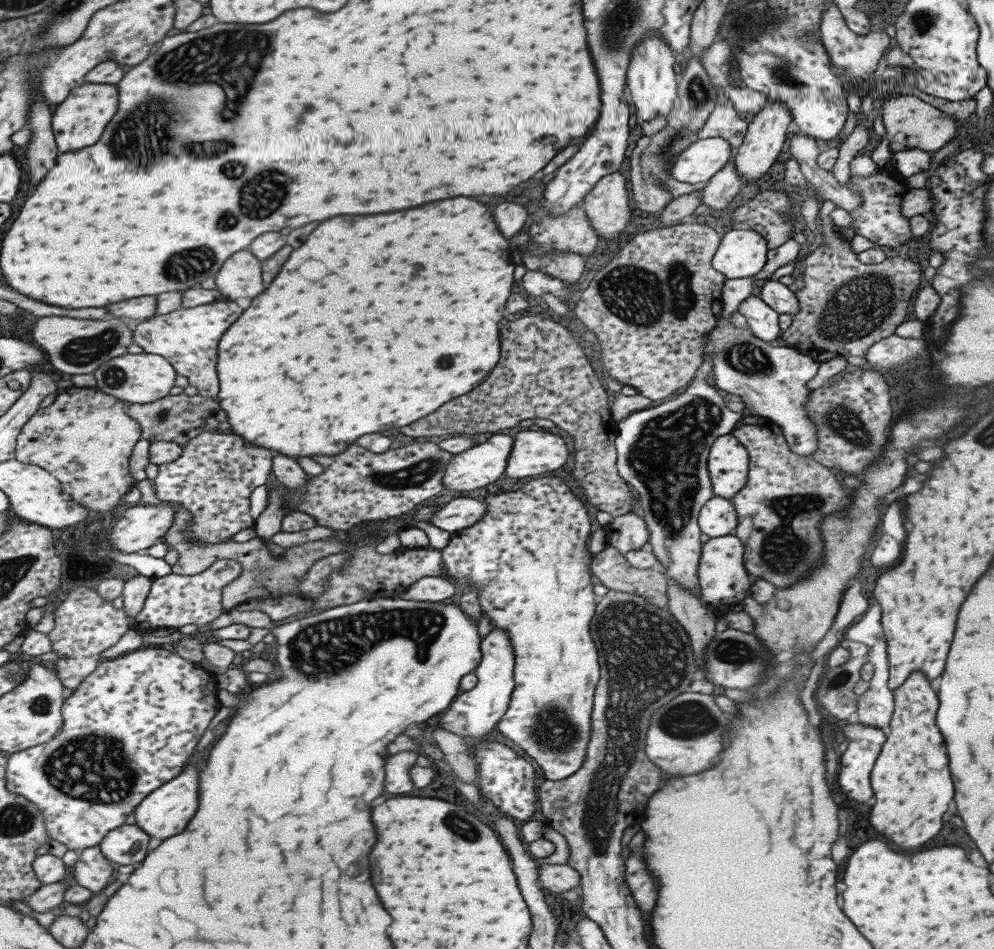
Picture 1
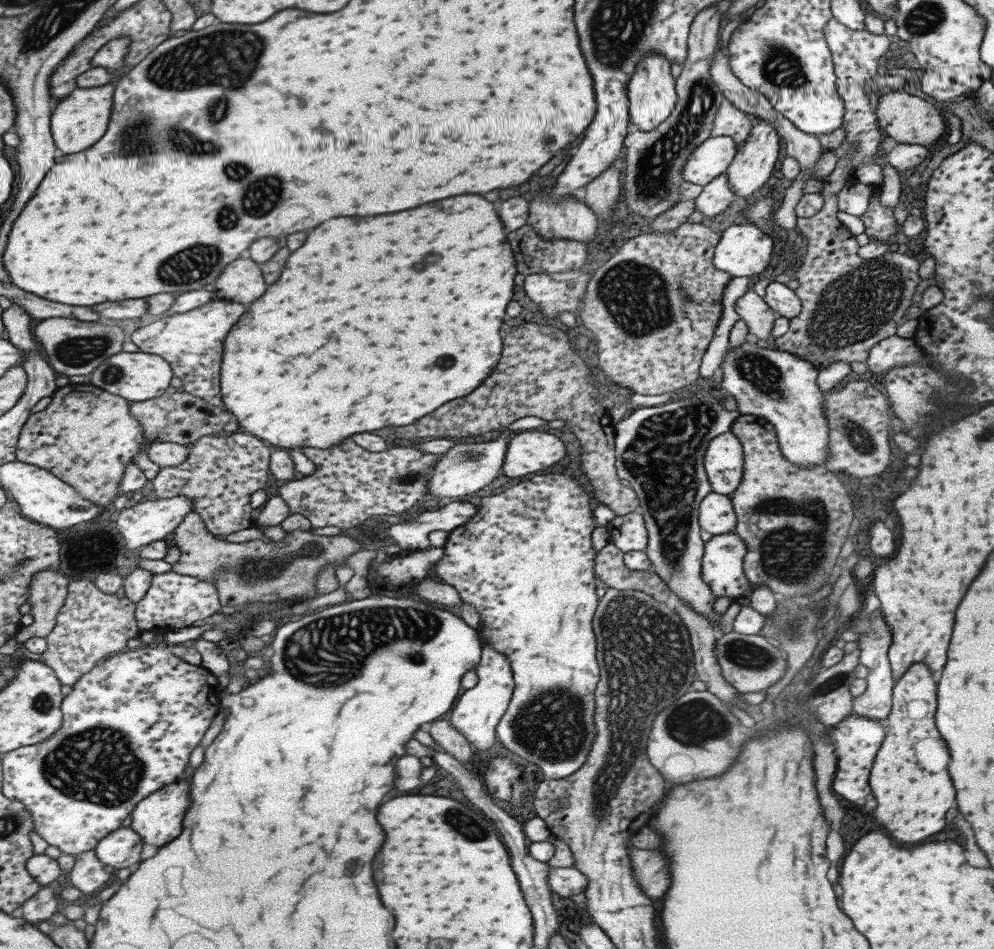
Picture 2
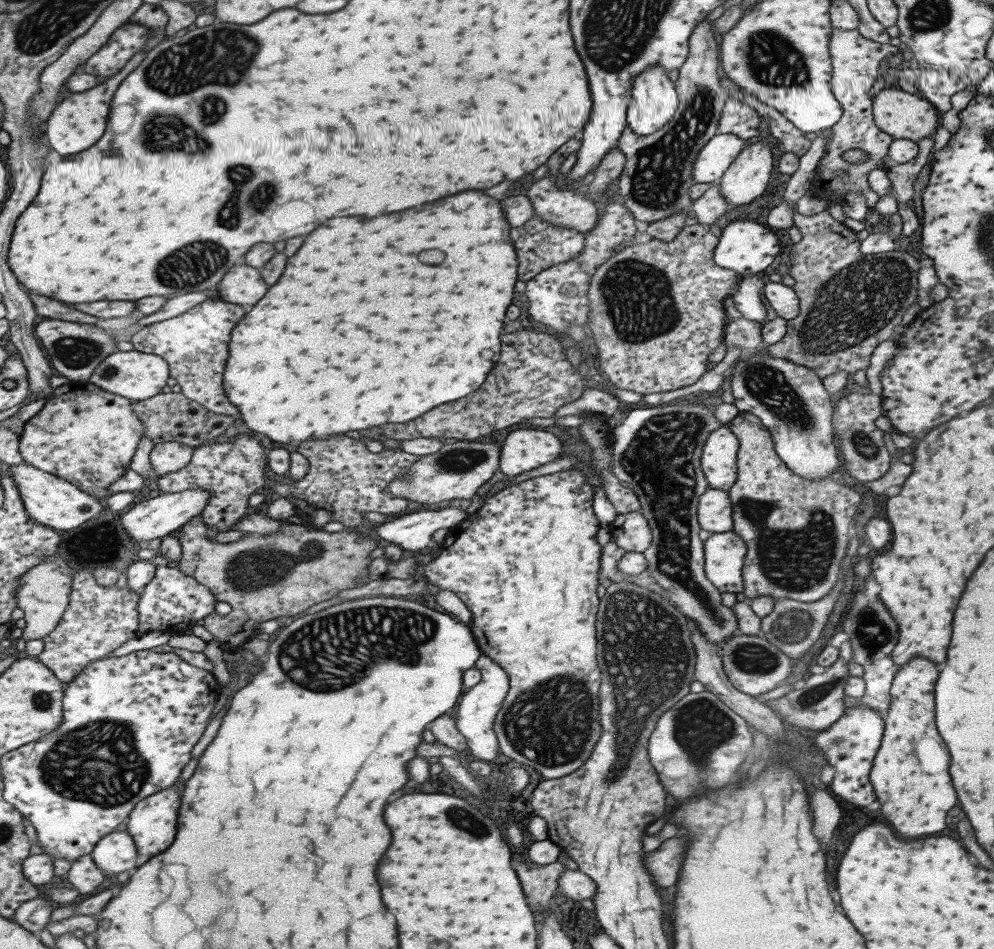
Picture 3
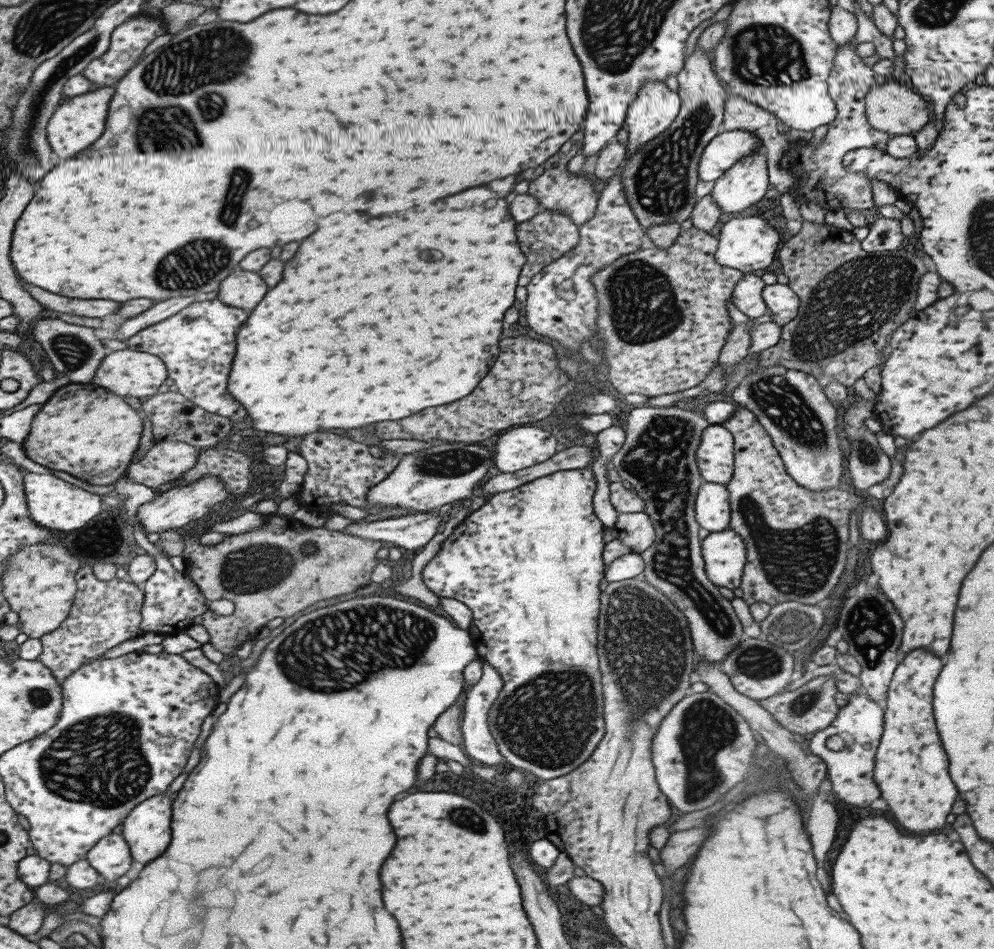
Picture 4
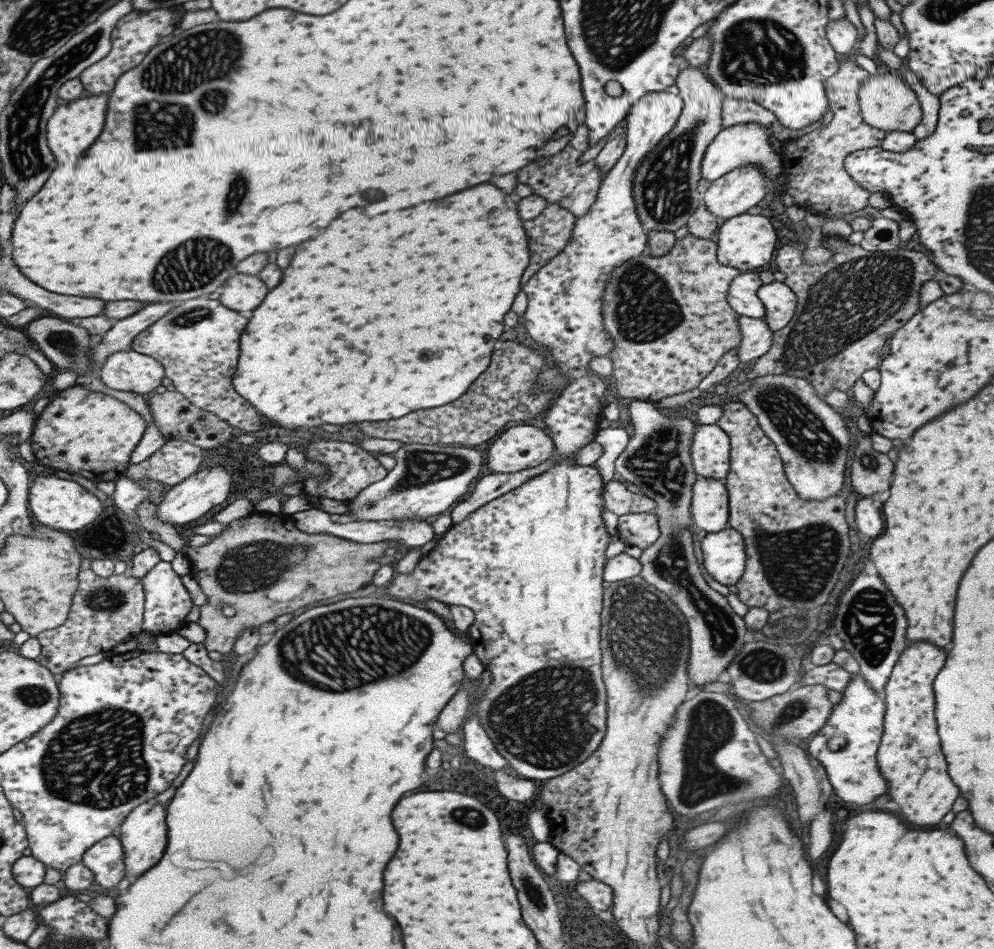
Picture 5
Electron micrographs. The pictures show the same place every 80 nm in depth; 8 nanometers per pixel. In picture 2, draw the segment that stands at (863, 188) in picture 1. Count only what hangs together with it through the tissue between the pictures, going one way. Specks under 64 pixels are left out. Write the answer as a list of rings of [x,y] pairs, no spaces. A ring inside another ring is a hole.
[[[874,186],[871,190],[867,208],[859,216],[859,220],[863,223],[864,233],[869,238],[888,243],[900,225],[896,224],[891,209],[879,205],[878,195],[881,188]]]

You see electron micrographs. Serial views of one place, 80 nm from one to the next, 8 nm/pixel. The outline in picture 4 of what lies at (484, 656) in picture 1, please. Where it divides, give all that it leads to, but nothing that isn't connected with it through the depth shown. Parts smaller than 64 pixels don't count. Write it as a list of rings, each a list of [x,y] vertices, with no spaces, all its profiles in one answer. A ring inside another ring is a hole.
[[[483,660],[482,675],[480,679],[465,692],[466,697],[462,707],[462,718],[460,719],[460,731],[462,734],[461,750],[473,762],[483,762],[487,766],[499,764],[501,762],[501,755],[497,750],[495,741],[491,738],[491,733],[487,727],[487,713],[491,703],[497,698],[497,693],[501,688],[502,682],[498,672],[495,672],[493,666],[489,666]]]

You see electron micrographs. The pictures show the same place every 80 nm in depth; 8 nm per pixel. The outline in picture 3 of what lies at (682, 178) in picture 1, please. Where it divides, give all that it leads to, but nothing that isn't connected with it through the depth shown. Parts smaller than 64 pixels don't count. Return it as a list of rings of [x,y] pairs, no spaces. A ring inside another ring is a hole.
[[[715,134],[709,138],[693,161],[694,182],[717,182],[747,142],[734,134]]]

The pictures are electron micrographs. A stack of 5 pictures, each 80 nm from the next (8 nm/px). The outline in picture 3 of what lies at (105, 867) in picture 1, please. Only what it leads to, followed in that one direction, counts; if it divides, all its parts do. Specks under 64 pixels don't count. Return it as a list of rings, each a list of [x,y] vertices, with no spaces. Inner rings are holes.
[[[88,854],[71,861],[66,875],[67,882],[81,894],[81,897],[89,896],[89,893],[95,890],[95,886],[99,886],[105,877],[104,872],[92,863]]]

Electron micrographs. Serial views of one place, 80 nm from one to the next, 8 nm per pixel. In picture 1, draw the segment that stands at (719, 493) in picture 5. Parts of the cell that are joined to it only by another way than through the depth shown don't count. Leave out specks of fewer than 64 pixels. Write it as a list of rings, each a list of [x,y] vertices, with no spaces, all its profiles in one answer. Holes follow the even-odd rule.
[[[713,495],[701,506],[697,525],[709,538],[729,535],[736,527],[736,513],[730,499]]]

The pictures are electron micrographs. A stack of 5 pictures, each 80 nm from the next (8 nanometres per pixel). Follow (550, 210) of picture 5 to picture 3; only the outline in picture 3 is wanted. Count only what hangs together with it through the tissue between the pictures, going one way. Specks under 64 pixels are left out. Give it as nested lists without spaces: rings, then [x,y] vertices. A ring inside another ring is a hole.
[[[533,215],[523,226],[519,228],[511,228],[509,230],[513,246],[517,248],[517,260],[519,260],[519,268],[517,268],[517,278],[527,282],[532,276],[538,272],[544,271],[546,268],[565,262],[566,260],[576,257],[584,244],[584,234],[573,229],[565,227],[556,227],[549,224],[546,220],[540,219]]]

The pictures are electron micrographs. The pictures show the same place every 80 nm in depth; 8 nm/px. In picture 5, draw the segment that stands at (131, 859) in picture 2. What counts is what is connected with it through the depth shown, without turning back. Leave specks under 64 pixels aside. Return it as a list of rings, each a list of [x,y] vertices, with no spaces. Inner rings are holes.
[[[109,835],[87,848],[80,862],[93,873],[97,886],[115,888],[125,877],[123,857],[119,839]]]

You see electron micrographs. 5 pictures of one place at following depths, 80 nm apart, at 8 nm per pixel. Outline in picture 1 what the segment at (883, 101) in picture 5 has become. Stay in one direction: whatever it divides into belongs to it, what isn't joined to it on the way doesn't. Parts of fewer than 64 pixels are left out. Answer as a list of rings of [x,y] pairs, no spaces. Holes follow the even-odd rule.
[[[895,95],[877,104],[882,124],[886,132],[886,138],[891,146],[896,148],[920,148],[925,152],[933,152],[943,148],[956,136],[960,136],[960,128],[954,120],[933,108],[931,104],[925,104],[916,96]]]

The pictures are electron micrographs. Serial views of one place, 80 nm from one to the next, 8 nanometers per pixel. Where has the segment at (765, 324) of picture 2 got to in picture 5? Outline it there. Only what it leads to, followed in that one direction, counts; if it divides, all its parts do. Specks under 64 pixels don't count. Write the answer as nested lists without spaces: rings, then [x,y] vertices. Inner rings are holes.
[[[740,272],[731,280],[727,289],[726,301],[735,314],[761,319],[764,315],[762,302],[757,298],[759,286],[758,273]]]

